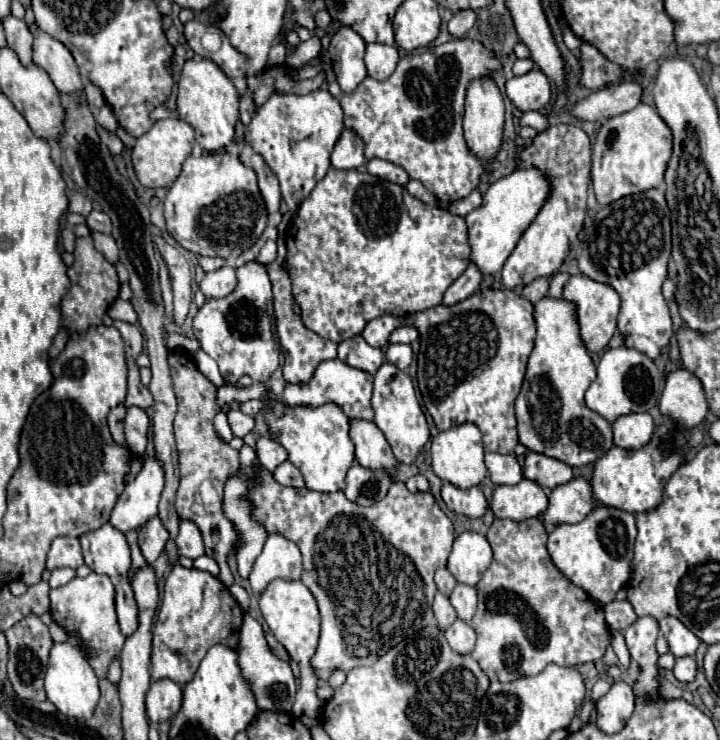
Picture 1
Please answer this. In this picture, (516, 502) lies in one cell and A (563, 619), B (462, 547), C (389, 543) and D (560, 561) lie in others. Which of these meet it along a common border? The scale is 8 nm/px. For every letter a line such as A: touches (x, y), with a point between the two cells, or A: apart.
A: touches (515, 519)
B: apart
C: apart
D: apart

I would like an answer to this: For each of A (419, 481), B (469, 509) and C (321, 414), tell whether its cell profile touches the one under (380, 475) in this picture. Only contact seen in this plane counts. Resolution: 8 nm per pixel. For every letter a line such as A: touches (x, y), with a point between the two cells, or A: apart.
A: apart
B: apart
C: touches (346, 474)

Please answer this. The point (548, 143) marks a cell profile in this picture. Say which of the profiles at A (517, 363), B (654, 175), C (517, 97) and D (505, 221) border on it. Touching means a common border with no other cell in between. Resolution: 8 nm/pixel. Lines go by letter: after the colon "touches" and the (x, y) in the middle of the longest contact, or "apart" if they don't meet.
A: touches (512, 289)
B: touches (590, 167)
C: apart
D: touches (536, 214)

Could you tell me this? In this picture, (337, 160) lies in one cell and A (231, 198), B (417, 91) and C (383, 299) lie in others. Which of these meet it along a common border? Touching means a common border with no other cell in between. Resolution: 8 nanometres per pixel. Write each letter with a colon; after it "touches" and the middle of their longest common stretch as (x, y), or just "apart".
A: apart
B: touches (361, 140)
C: touches (346, 169)

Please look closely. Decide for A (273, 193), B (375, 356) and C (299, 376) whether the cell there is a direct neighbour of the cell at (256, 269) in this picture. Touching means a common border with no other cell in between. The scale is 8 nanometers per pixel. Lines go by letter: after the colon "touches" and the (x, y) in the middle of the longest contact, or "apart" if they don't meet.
A: apart
B: apart
C: touches (273, 311)

